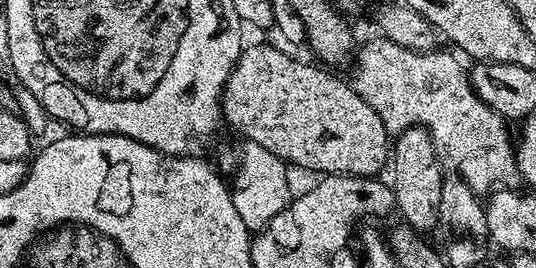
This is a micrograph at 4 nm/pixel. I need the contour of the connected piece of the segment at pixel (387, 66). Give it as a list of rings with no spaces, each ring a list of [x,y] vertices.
[[[386,39],[371,41],[354,58],[357,95],[377,111],[388,134],[398,135],[415,125],[429,131],[435,154],[448,174],[460,177],[477,195],[514,186],[517,181],[515,145],[508,122],[476,95],[468,70],[454,52],[406,49]]]

